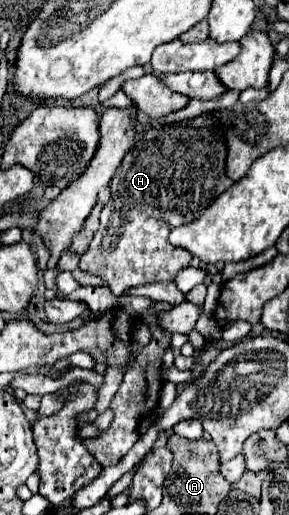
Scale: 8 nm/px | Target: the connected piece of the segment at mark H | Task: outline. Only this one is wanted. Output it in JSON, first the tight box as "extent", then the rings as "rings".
{"extent":[80,117,232,297],"rings":[[[196,117],[178,125],[164,125],[158,129],[148,129],[126,153],[122,165],[110,181],[110,201],[102,207],[100,227],[88,247],[80,257],[80,269],[94,273],[110,281],[110,291],[120,297],[128,287],[144,285],[150,281],[174,279],[176,273],[190,265],[192,255],[184,249],[172,247],[168,243],[168,233],[174,227],[190,223],[196,219],[196,211],[204,211],[220,193],[224,193],[232,181],[224,173],[226,165],[226,145],[220,135],[220,127],[212,117]]]}

